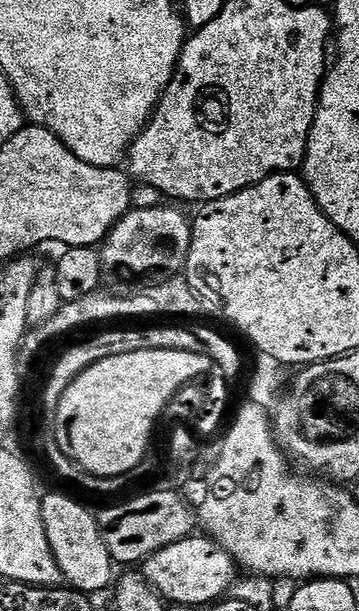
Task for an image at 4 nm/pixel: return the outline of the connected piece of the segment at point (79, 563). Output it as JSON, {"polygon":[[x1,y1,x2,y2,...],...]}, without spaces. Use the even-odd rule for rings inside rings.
{"polygon":[[52,492,41,499,42,522,46,526,46,538,50,542,50,550,62,570,65,581,77,592,97,594,114,580,112,568,114,562,110,558,110,550,106,550,106,542,100,533,100,522,97,513,91,512,84,504,79,504,72,496,63,496,60,492]]}

